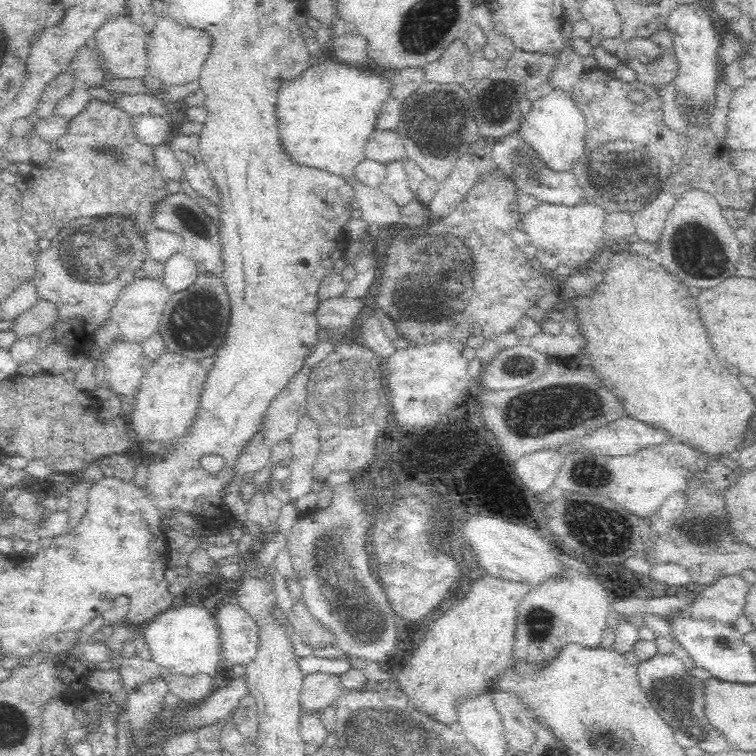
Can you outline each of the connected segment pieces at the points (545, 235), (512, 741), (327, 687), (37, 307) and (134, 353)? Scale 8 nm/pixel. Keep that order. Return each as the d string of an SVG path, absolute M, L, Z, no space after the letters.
M542 204L540 208L526 214L526 218L523 218L519 227L528 234L531 245L534 244L542 250L552 252L560 260L560 264L574 268L576 274L580 274L584 272L582 268L586 268L586 264L598 254L598 248L602 246L604 218L606 214L594 204L582 204L580 208Z
M498 692L493 694L496 712L502 718L505 738L509 747L516 751L528 752L534 733L529 730L528 712L524 705L518 701L514 694Z
M323 672L303 675L298 696L302 716L318 717L343 691L338 675Z
M38 300L37 303L15 318L12 327L8 330L14 334L16 339L36 336L50 328L56 318L54 306L48 306L48 302Z
M116 344L114 350L110 350L104 356L104 370L106 370L106 388L114 394L120 394L120 398L126 398L134 403L134 396L141 388L144 368L142 368L142 350L138 344Z

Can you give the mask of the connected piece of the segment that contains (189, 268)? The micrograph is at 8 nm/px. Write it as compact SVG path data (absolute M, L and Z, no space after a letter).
M176 253L173 257L170 257L163 266L164 286L172 294L182 292L188 286L192 286L201 273L196 263L182 255L182 253Z

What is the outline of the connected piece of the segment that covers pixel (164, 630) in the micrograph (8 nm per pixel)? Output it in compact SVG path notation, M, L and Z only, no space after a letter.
M185 604L180 608L166 610L145 630L148 647L152 650L152 661L168 668L172 674L193 677L196 674L214 674L220 660L220 633L211 608L198 604Z

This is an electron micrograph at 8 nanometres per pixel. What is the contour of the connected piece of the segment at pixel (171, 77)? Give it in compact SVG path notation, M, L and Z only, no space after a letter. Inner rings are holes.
M160 16L154 24L154 30L147 33L145 51L148 75L166 87L186 84L198 78L204 60L210 54L210 36L202 30L180 26L170 16Z

